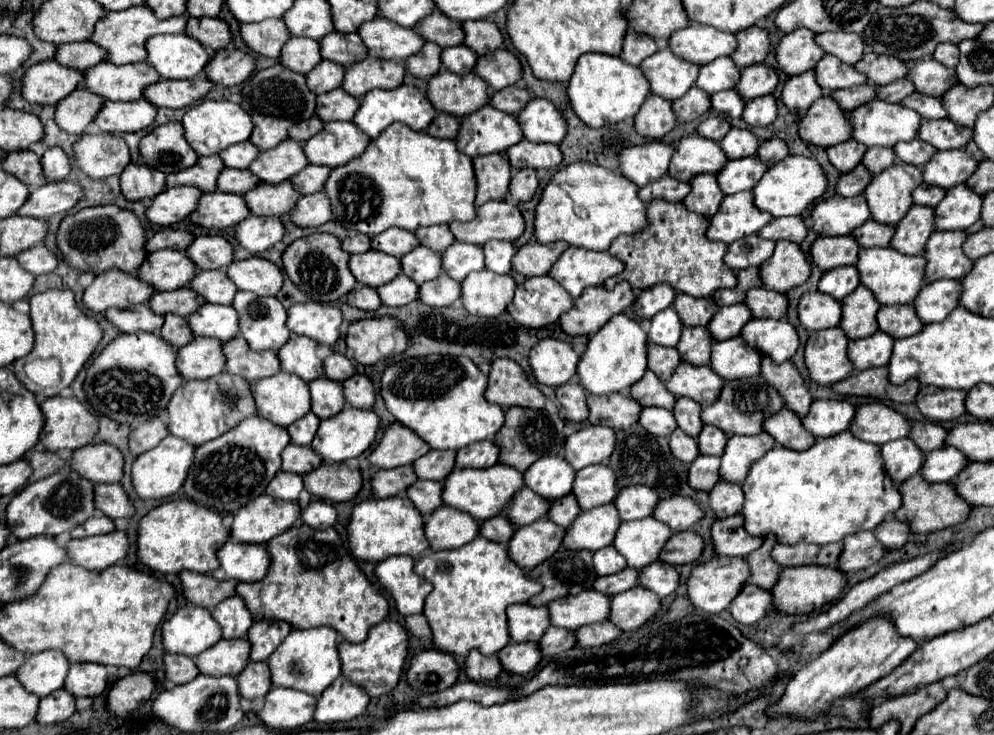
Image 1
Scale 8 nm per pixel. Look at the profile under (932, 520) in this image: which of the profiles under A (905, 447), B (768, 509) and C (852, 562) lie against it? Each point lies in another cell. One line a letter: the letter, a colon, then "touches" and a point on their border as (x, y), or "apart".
A: touches (909, 479)
B: touches (902, 500)
C: apart

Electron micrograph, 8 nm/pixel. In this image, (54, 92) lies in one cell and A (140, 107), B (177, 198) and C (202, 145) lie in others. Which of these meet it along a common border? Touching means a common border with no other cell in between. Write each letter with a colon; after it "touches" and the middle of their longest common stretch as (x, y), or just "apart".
A: apart
B: apart
C: apart

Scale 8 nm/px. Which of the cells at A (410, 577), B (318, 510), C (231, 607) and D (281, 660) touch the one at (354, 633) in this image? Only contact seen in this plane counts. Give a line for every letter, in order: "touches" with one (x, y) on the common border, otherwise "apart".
A: touches (384, 591)
B: touches (313, 527)
C: touches (246, 605)
D: touches (321, 626)

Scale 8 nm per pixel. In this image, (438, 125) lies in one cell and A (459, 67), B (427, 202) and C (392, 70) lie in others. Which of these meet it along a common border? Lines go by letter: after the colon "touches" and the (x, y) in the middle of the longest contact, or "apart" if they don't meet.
A: apart
B: touches (438, 137)
C: apart

